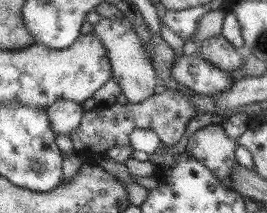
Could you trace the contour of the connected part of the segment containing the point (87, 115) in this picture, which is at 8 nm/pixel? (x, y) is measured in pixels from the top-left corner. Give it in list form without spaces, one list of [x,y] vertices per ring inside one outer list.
[[[166,89],[160,94],[153,94],[137,104],[117,102],[112,105],[100,104],[84,111],[79,126],[69,134],[74,152],[87,149],[94,153],[105,153],[111,148],[123,146],[131,153],[128,135],[135,129],[153,131],[167,147],[177,144],[190,118],[199,114],[189,104],[187,97],[176,90]]]

